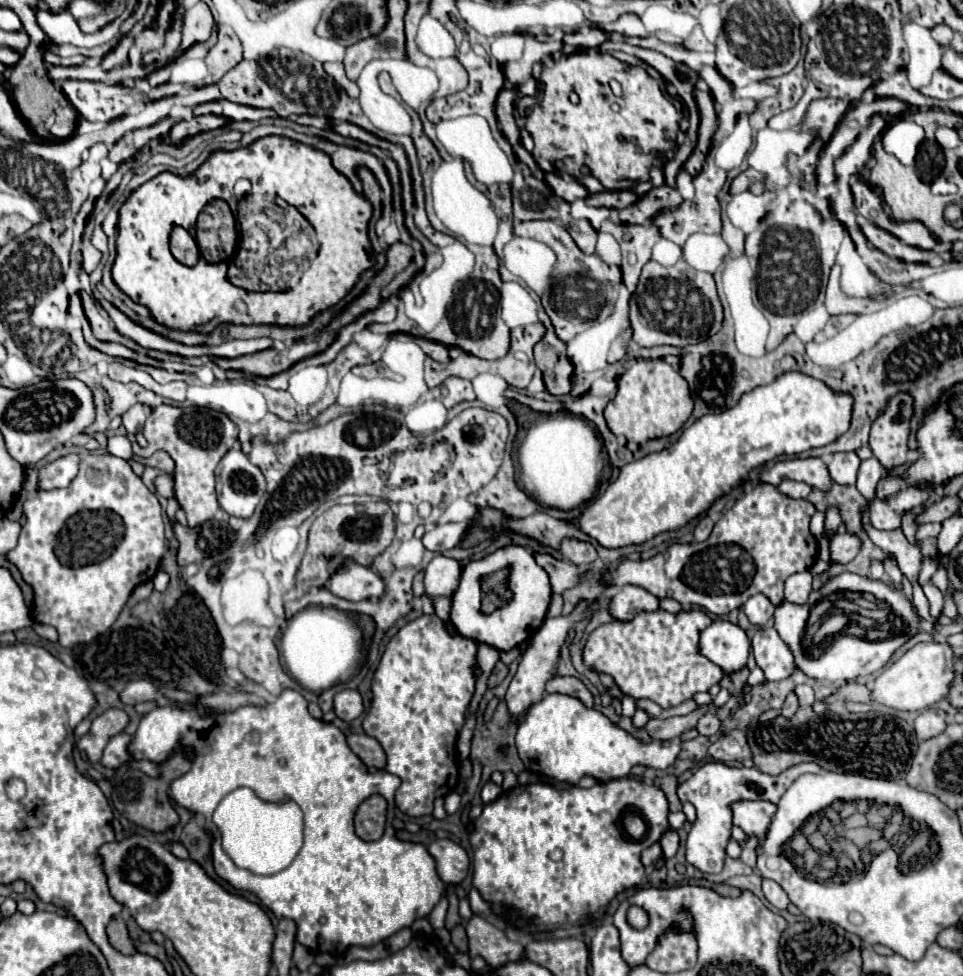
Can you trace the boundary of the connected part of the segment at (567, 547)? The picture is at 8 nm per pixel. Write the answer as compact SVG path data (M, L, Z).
M570 538L562 540L560 552L562 552L564 560L568 560L572 564L582 564L582 566L592 564L598 558L598 554L590 542L578 542L578 540L570 540Z

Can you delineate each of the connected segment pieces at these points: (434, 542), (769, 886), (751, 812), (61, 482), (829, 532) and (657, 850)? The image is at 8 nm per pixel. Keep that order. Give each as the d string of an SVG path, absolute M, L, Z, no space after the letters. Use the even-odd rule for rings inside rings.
M466 520L466 522L460 522L460 524L438 524L422 536L422 544L430 552L450 550L450 548L458 546L462 534L466 532L466 528L470 524L472 524L472 520Z
M764 880L764 882L762 882L762 890L764 890L766 900L768 900L772 906L776 906L778 910L786 910L786 908L790 906L790 900L788 900L786 892L784 892L776 882Z
M764 800L734 802L732 804L732 822L740 826L746 834L756 834L758 838L762 838L774 812L776 812L776 804L772 802L764 802Z
M68 454L68 456L62 456L62 458L46 464L38 472L38 486L42 490L66 488L78 474L78 462L80 462L78 454Z
M830 508L826 512L826 522L824 522L824 538L832 538L838 530L838 526L842 524L840 520L840 514L838 514L838 508Z
M652 844L648 850L644 850L644 854L642 854L642 864L644 864L644 866L654 864L654 862L660 858L660 854L662 854L660 844Z

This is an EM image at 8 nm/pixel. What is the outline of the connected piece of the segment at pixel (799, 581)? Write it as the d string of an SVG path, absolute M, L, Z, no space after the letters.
M810 572L792 574L788 578L788 582L786 582L784 600L792 602L792 604L804 604L808 600L810 590L812 590L812 576L810 576Z

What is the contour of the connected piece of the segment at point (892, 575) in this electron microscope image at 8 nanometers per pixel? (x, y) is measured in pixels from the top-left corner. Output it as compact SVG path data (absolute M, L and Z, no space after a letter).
M886 558L884 560L884 568L886 568L886 574L888 574L888 578L898 586L900 584L900 580L902 580L902 572L900 572L900 568L898 568L898 564L896 564L896 560L890 560L890 558Z

